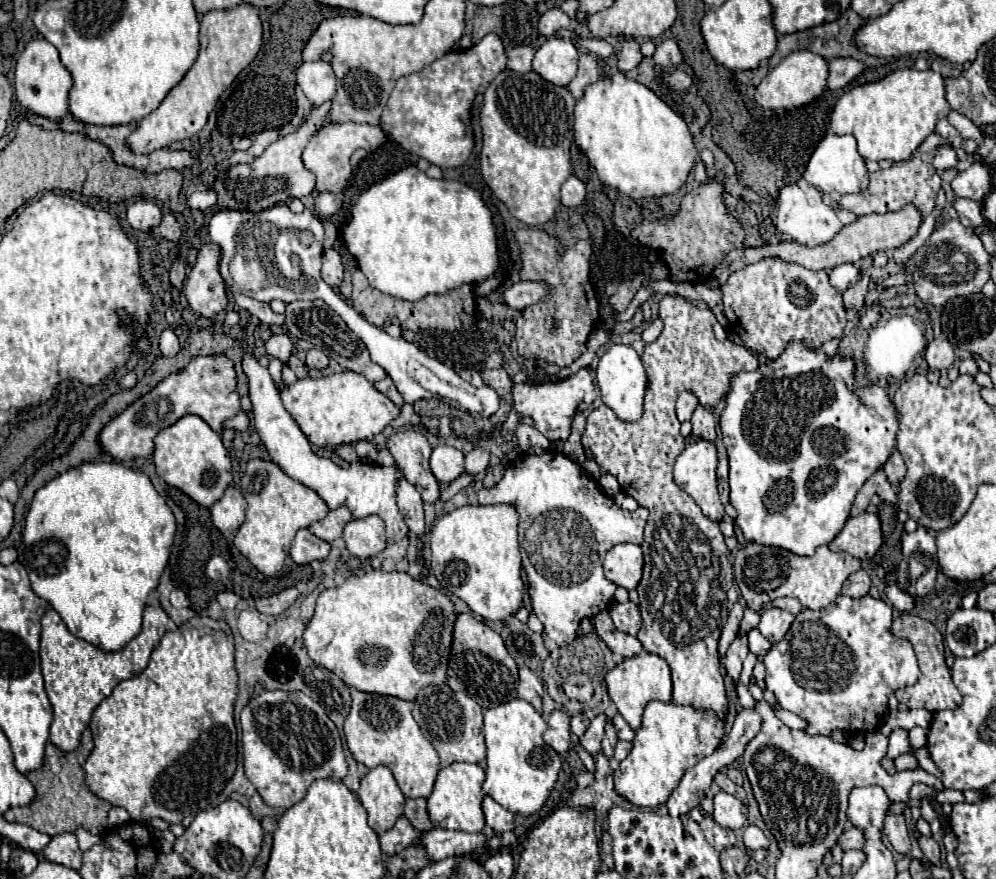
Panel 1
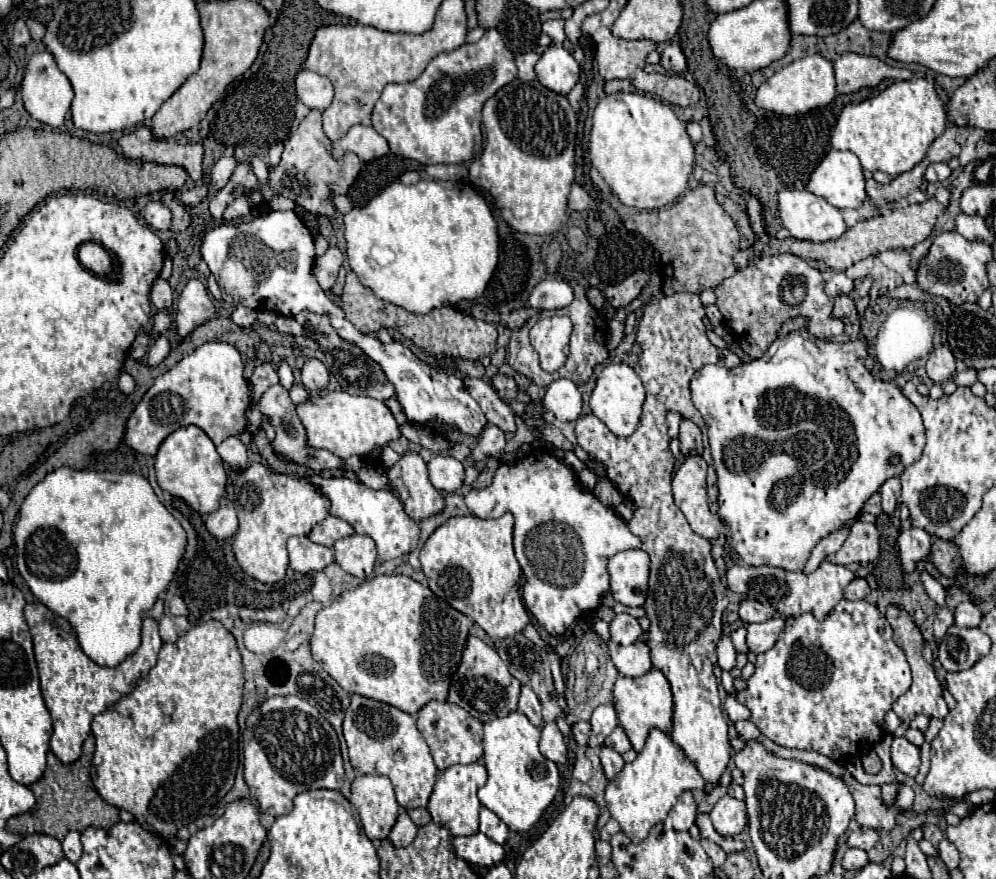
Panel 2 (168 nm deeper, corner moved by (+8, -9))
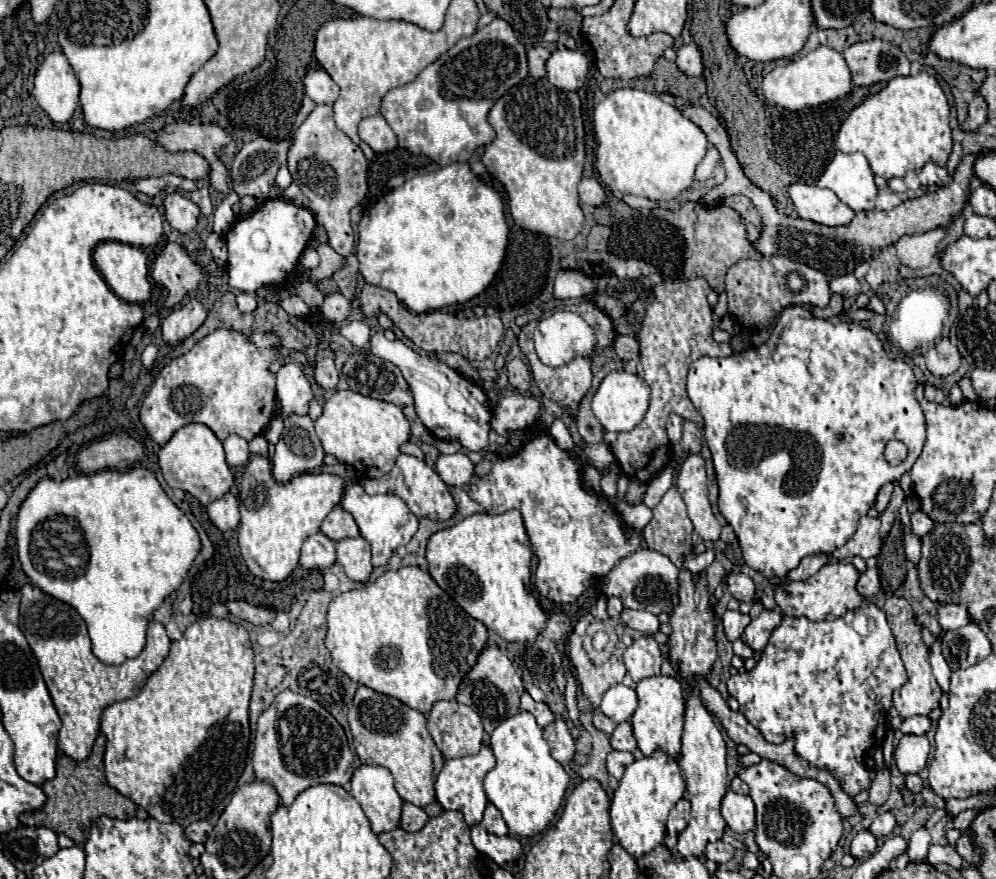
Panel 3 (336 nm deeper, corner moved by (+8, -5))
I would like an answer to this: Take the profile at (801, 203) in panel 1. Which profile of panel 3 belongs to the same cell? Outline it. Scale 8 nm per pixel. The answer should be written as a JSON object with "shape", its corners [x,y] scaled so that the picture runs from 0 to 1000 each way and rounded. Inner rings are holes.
{"shape":[[[797,208],[791,213],[791,222],[803,249],[811,249],[829,258],[843,258],[851,256],[857,247],[857,240],[833,215]]]}

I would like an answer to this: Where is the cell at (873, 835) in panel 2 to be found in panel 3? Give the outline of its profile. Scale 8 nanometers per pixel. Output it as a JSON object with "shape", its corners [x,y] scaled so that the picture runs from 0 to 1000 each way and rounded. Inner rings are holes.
{"shape":[[[886,925],[886,927],[882,927],[882,929],[873,936],[871,945],[873,945],[880,954],[886,954],[886,952],[894,950],[894,948],[898,945],[898,941],[900,941],[898,927],[896,927],[896,925]]]}

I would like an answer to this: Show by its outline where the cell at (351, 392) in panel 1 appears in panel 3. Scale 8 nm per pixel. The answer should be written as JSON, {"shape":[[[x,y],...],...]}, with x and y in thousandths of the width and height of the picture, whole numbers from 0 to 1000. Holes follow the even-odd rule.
{"shape":[[[337,445],[327,454],[323,472],[315,479],[315,486],[327,515],[353,529],[361,543],[378,545],[394,536],[402,518],[400,509],[412,497],[412,481],[400,461],[365,452],[357,445]]]}

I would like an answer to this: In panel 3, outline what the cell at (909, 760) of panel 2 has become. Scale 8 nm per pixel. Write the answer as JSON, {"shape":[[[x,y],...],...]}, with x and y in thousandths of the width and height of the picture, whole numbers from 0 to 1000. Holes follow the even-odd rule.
{"shape":[[[906,836],[898,854],[898,863],[900,863],[904,879],[908,882],[924,879],[932,866],[932,857],[934,857],[934,845],[930,838]]]}

